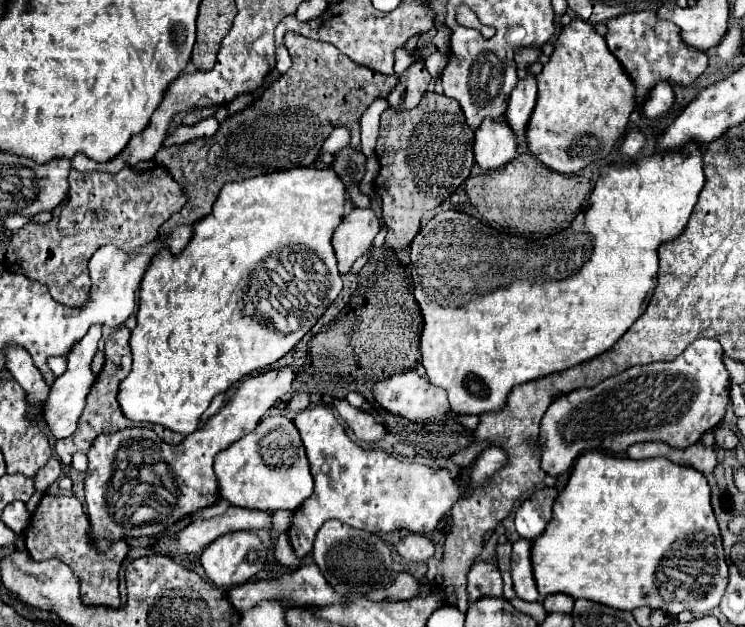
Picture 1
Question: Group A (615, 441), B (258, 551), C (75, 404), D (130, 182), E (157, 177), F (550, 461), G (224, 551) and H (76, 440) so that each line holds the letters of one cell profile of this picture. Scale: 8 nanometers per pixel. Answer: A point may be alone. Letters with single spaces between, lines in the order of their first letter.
A F
B G
C
D E
H

